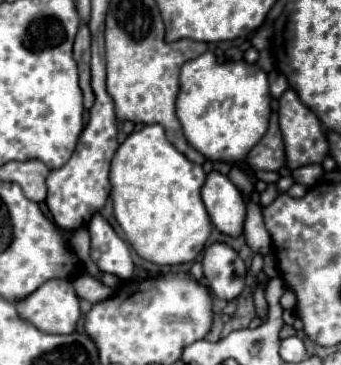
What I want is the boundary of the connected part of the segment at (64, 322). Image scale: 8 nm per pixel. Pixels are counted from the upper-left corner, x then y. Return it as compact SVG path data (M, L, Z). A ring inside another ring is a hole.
M50 279L24 301L16 303L22 319L44 333L68 335L76 331L80 319L80 299L70 281Z

